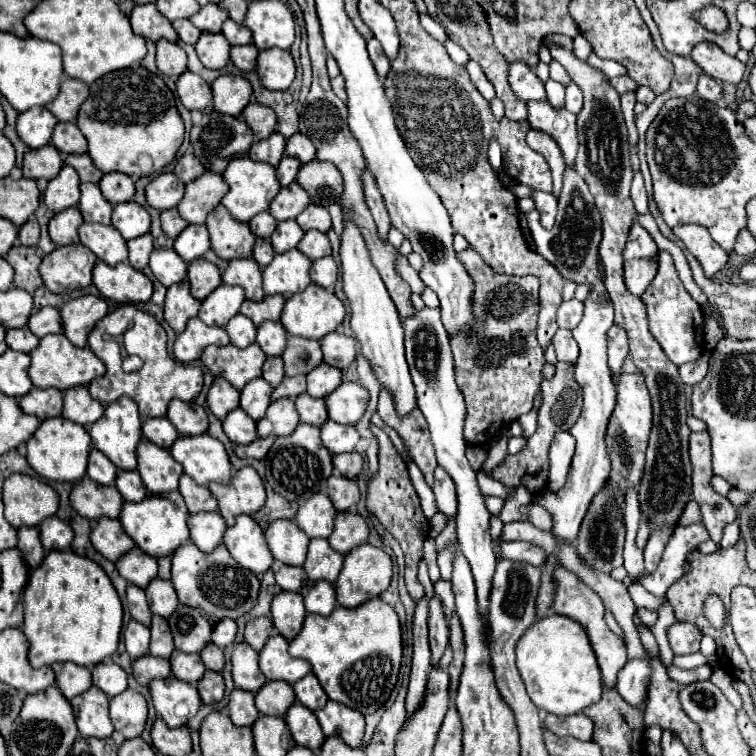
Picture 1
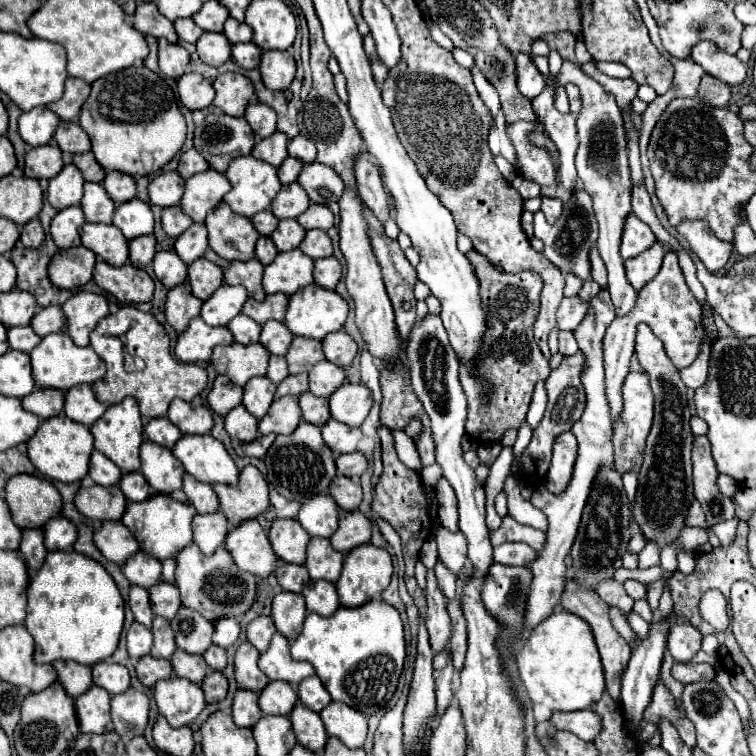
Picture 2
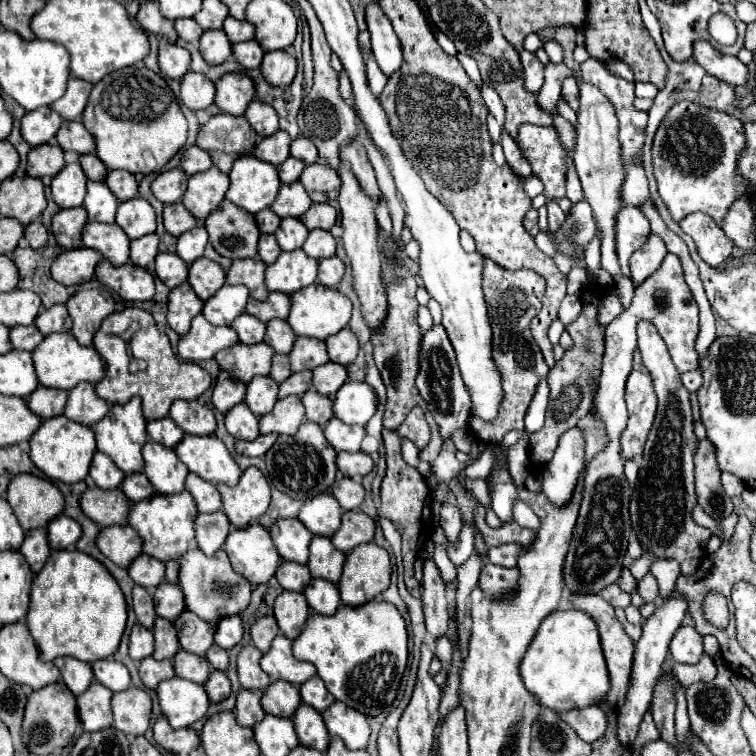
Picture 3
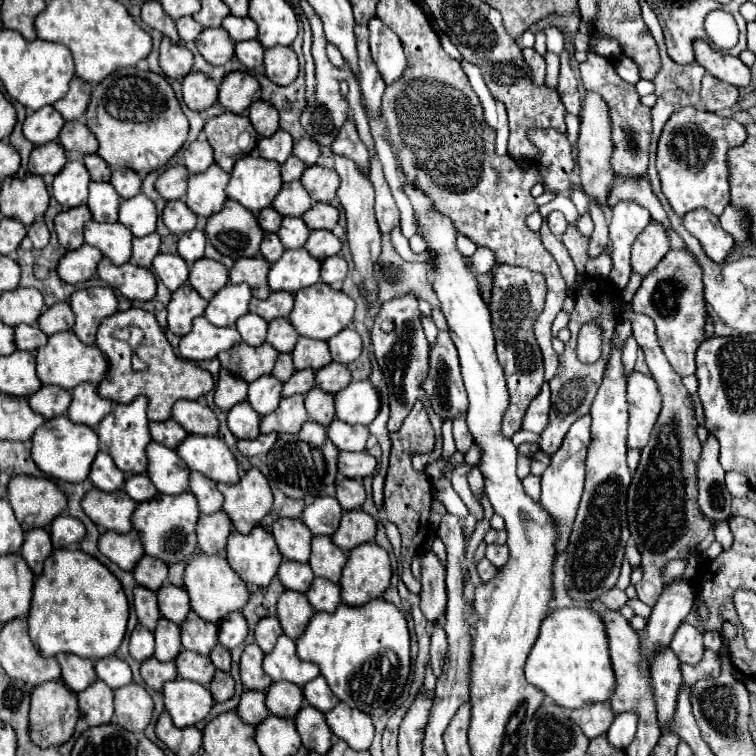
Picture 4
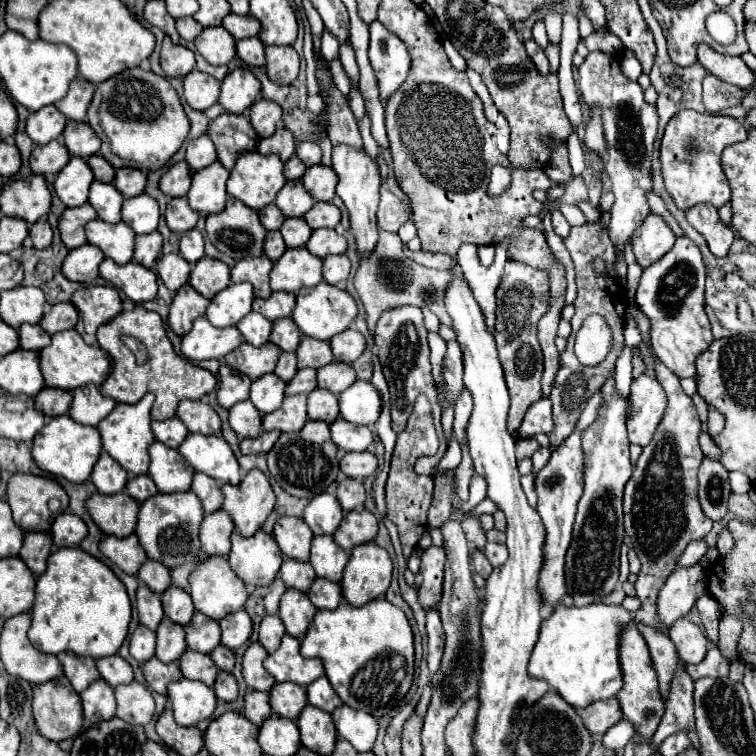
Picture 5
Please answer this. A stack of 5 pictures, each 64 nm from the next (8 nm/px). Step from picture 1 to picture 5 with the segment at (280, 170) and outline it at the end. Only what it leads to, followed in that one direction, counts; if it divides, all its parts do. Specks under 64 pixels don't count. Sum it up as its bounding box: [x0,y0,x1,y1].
[284,156,306,180]

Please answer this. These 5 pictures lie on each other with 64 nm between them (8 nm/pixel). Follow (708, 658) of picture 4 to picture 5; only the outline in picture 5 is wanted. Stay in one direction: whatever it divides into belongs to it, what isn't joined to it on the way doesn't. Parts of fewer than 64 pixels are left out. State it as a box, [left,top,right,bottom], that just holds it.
[686,648,728,680]

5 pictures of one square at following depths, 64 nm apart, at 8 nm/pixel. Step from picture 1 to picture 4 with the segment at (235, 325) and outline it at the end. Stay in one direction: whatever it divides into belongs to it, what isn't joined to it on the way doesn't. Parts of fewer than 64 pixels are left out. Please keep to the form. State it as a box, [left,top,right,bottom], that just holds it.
[236,312,268,346]

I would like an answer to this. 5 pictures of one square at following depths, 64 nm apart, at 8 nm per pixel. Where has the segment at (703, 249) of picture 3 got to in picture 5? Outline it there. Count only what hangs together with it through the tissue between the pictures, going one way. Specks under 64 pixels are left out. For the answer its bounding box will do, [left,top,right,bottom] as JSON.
[686,204,734,258]

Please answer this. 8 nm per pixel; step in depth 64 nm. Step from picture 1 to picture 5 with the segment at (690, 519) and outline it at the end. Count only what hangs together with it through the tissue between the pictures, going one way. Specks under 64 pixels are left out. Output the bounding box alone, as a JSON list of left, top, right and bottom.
[718,528,732,556]

